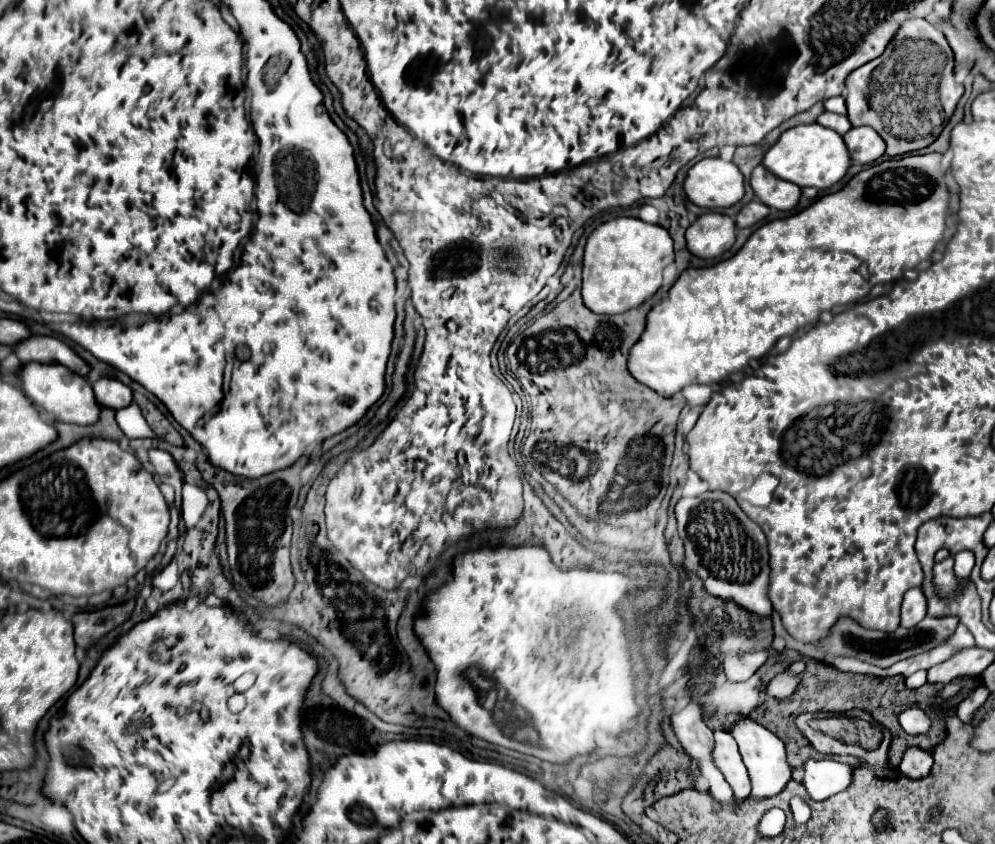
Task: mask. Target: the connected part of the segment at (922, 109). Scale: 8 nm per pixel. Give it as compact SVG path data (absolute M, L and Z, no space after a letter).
M915 18L901 24L879 58L853 70L845 86L851 124L871 126L885 140L887 156L915 152L933 144L963 96L963 86L953 78L953 52L943 32L927 20Z

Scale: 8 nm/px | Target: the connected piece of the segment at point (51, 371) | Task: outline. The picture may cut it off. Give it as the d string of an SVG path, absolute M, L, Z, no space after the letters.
M27 362L27 364L21 364L21 368L17 370L17 380L19 380L25 396L37 408L43 408L45 412L53 414L59 422L93 424L99 418L99 404L93 396L91 384L85 378L73 374L69 368L53 366L53 364L39 364L39 362Z

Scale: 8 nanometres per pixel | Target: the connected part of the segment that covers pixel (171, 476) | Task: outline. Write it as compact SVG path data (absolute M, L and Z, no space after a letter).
M149 450L149 462L153 464L155 472L159 474L159 478L175 488L175 506L179 508L179 496L181 496L181 474L179 468L175 464L175 460L171 458L171 454L163 452L163 450Z

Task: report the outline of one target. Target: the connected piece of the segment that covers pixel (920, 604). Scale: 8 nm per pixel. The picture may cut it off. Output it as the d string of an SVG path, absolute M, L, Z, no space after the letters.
M913 588L905 594L903 606L901 606L901 626L913 628L917 622L921 622L927 614L927 598L923 596L921 588Z

